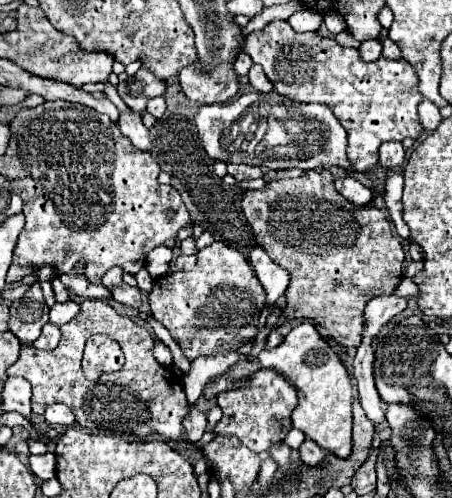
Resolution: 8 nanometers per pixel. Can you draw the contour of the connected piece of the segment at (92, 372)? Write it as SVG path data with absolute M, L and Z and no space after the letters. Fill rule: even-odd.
M96 334L88 338L82 358L82 370L90 382L96 382L102 374L122 370L122 366L124 366L124 354L118 342L114 342L106 334Z

